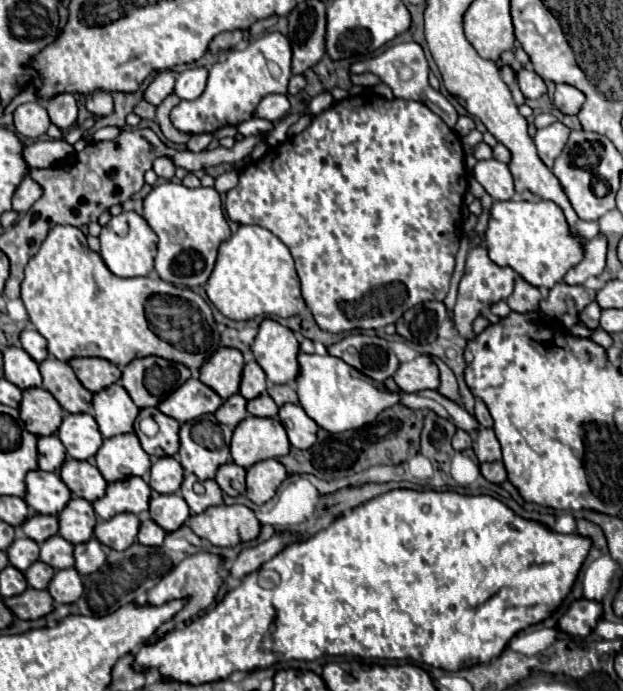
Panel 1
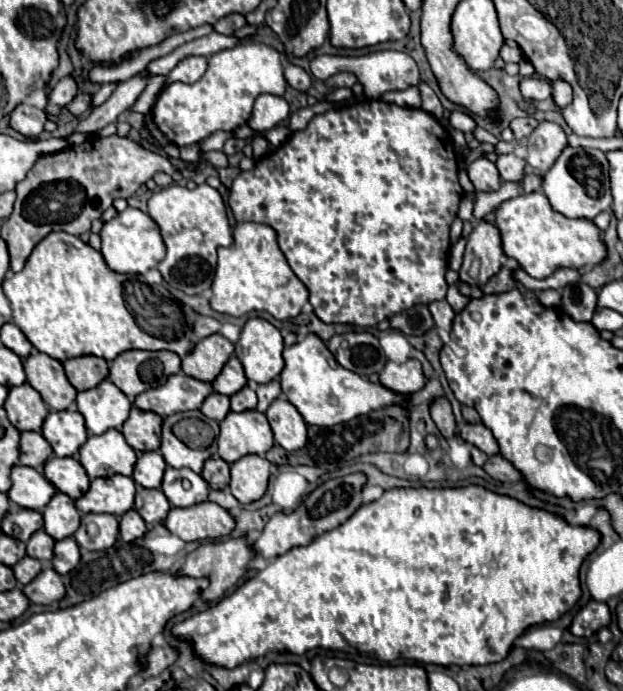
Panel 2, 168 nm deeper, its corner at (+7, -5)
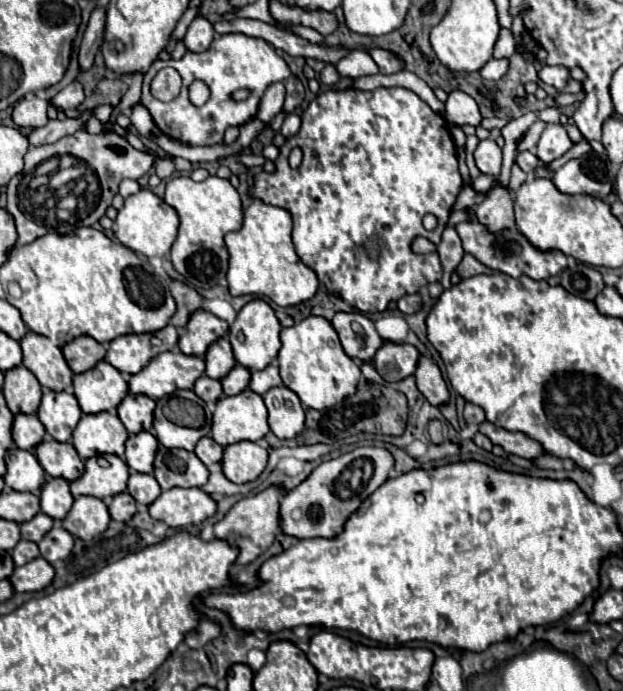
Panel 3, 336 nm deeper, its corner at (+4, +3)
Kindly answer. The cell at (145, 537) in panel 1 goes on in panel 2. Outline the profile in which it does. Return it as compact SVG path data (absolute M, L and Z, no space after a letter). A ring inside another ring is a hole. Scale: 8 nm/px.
M129 509L127 513L121 515L119 519L119 535L123 541L135 541L147 533L145 521L139 517L135 509Z

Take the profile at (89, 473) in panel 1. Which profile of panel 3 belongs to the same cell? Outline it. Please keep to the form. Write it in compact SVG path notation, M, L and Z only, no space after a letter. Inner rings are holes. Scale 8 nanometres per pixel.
M42 441L36 447L36 457L42 469L52 477L74 481L84 473L84 461L78 457L72 443Z

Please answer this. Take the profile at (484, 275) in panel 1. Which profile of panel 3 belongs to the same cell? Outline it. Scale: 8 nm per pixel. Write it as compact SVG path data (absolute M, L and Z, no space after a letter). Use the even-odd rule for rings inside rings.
M498 183L488 191L488 197L474 207L476 221L484 225L490 233L500 233L502 229L514 227L514 211L512 211L512 197L508 189L500 187Z

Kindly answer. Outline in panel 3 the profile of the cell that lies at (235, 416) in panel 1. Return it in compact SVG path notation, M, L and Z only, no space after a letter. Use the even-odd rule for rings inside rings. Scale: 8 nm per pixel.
M200 377L196 383L194 383L194 393L206 401L206 403L216 403L224 393L222 393L222 383L216 381L216 379L210 379L210 377Z

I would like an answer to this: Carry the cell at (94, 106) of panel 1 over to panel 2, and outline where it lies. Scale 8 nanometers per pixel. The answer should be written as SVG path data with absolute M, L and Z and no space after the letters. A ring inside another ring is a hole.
M79 93L79 95L73 97L73 101L69 101L69 103L65 105L65 109L69 109L75 117L81 117L81 115L87 113L89 103L91 103L91 97L89 97L87 93Z

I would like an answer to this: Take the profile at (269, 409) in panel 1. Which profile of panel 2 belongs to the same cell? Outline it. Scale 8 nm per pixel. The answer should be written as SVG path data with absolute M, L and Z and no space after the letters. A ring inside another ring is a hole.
M245 385L241 391L231 395L231 409L233 411L255 409L255 405L257 405L257 395L255 395L255 391L249 385Z

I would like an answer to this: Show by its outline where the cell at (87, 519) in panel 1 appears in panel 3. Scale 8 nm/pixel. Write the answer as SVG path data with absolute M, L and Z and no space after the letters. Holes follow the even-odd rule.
M48 477L46 485L40 489L40 507L42 513L52 517L54 521L62 521L66 513L72 509L74 497L70 493L68 481L60 477Z

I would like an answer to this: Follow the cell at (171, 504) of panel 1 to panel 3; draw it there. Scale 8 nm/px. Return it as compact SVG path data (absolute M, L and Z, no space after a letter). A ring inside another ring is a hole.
M130 471L130 479L128 479L128 493L142 505L152 505L162 489L158 485L158 481L154 481L154 475L144 475L144 473L134 473Z

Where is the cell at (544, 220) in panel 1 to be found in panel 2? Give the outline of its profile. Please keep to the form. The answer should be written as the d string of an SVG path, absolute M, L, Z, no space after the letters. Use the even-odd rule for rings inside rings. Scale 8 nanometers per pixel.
M539 191L517 195L499 205L495 225L501 231L503 251L513 257L523 271L537 279L549 277L555 269L561 267L593 267L603 263L607 257L603 235L591 219L569 219L553 211L551 205L547 205L547 197Z

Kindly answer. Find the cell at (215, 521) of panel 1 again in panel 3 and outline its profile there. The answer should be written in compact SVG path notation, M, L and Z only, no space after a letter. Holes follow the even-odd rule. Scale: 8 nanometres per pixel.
M168 489L148 507L152 519L164 521L172 529L200 525L204 519L218 513L216 501L202 489Z

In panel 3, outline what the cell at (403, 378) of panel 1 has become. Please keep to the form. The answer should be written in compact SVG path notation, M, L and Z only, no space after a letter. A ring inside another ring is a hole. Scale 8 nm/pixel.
M384 343L374 355L374 365L384 381L396 383L414 375L418 359L418 349L408 343Z

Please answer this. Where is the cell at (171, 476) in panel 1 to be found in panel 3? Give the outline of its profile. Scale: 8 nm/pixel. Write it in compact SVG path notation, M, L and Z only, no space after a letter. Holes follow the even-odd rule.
M146 431L130 435L126 441L126 463L132 471L154 473L154 453L158 451L158 439Z

